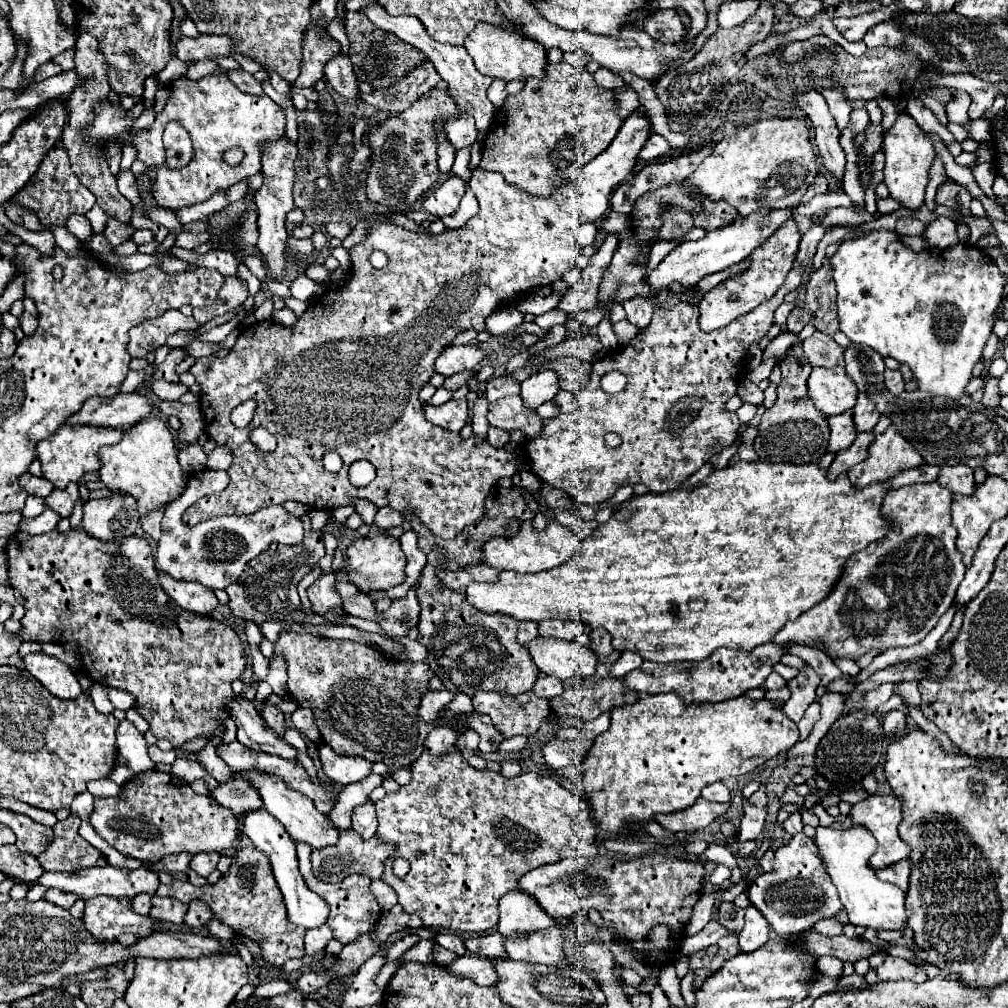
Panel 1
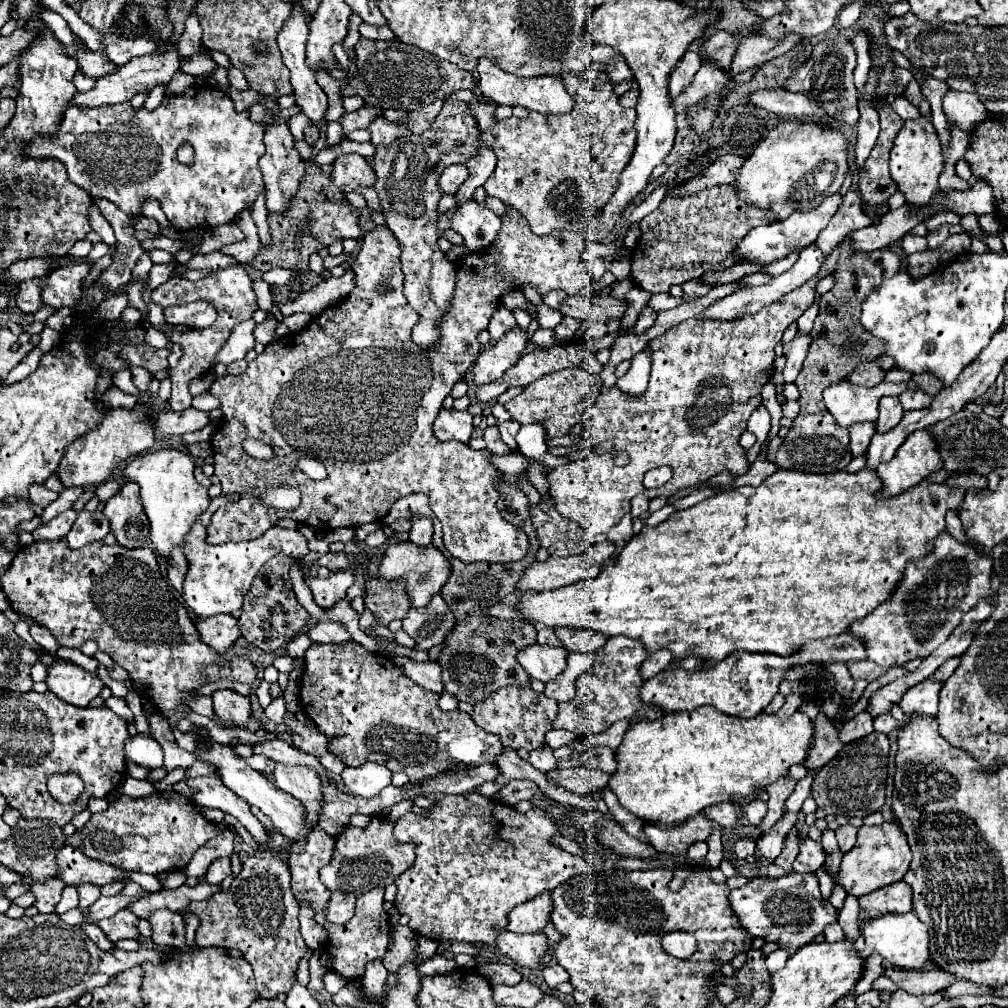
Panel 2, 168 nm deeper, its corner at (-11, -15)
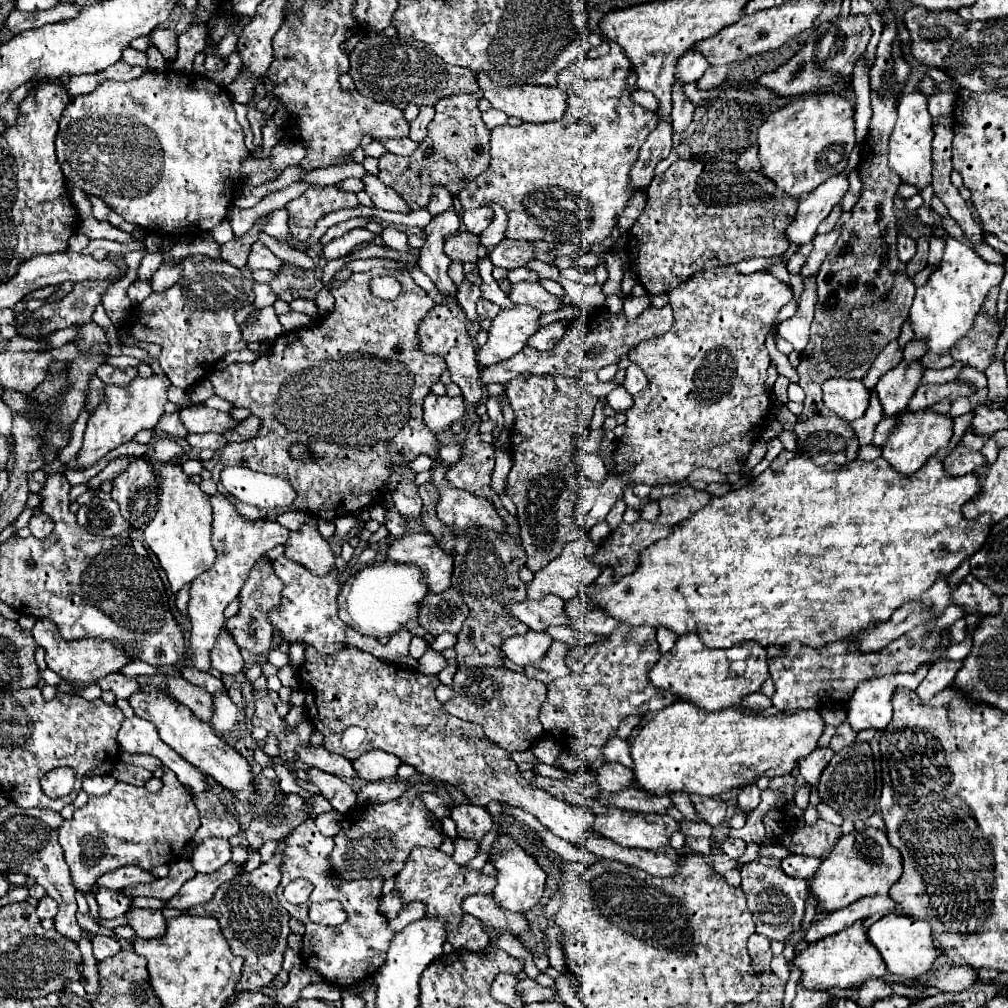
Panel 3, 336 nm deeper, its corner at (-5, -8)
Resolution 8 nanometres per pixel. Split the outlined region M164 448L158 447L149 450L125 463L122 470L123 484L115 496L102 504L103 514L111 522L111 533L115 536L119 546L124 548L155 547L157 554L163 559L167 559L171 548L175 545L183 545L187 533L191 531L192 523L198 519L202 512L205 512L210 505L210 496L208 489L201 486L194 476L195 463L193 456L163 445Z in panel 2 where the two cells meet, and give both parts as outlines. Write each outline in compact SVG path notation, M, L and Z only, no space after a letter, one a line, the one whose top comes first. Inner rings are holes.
M163 445L163 447L160 450L157 450L158 447L156 447L154 450L149 450L139 456L135 456L135 458L129 460L129 463L125 463L121 470L123 483L135 482L135 484L138 484L142 508L149 520L149 536L152 547L155 547L157 554L166 560L171 552L171 548L175 545L183 545L187 533L191 531L192 523L195 523L199 515L208 509L211 499L208 496L208 489L196 481L194 476L194 457L186 454L186 452L182 452L182 450L176 450L176 448L170 448L167 445Z
M135 482L123 483L119 492L101 506L103 514L107 516L108 520L111 522L111 533L118 541L117 544L119 546L124 546L124 548L135 549L140 547L152 547L149 536L149 520L146 514L144 514L139 490L140 488Z

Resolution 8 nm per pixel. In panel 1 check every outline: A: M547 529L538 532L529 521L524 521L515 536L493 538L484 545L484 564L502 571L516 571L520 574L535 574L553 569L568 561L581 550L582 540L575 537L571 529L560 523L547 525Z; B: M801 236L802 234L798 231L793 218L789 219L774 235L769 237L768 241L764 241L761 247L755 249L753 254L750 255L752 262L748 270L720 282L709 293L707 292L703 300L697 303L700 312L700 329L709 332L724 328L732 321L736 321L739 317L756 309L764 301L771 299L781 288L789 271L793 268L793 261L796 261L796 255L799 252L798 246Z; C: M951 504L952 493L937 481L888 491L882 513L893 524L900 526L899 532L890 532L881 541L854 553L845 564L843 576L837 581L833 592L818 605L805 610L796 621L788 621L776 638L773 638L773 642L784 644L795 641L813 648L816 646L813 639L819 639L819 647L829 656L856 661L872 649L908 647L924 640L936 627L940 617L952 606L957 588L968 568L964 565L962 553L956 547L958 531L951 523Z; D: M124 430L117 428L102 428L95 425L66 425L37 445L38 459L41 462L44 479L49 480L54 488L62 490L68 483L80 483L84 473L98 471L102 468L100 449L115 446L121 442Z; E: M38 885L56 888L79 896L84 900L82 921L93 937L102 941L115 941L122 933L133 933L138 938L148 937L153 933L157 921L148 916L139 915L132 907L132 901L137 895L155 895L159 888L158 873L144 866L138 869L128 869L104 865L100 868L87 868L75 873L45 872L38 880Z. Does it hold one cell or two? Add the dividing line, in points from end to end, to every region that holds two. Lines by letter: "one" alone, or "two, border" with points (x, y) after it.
A: one
B: one
C: one
D: one
E: two, border (84, 900), (90, 896), (108, 895), (129, 901)

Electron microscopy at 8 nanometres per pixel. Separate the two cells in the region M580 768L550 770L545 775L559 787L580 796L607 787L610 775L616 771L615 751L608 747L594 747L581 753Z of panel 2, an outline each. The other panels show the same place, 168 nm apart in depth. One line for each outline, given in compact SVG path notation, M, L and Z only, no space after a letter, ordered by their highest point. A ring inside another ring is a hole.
M594 747L581 753L581 763L585 768L599 769L612 775L616 771L615 751L608 747Z
M562 768L546 772L547 779L568 792L580 796L590 795L591 792L607 787L610 775L599 769L592 768Z

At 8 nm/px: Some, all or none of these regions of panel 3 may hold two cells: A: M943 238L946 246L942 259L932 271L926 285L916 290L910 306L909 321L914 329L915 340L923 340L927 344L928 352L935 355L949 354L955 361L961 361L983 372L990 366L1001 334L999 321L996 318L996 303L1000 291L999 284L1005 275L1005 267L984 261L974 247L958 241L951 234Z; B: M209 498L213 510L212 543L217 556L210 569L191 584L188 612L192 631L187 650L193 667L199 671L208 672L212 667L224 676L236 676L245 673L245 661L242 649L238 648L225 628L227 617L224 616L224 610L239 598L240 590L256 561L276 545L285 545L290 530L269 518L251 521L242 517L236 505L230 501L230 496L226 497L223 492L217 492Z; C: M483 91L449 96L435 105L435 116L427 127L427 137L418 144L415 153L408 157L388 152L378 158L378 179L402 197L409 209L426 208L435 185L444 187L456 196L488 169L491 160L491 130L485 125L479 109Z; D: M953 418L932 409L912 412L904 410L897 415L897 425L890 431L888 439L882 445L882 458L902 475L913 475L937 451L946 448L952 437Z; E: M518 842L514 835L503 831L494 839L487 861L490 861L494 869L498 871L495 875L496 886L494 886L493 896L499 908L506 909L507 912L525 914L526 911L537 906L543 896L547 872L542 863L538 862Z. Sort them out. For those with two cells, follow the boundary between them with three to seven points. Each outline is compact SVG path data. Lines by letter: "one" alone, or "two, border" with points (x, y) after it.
A: two, border (998, 286), (993, 286), (985, 295), (968, 331), (953, 345), (949, 353)
B: two, border (224, 628), (218, 634), (209, 652), (211, 666)
C: one
D: one
E: one

